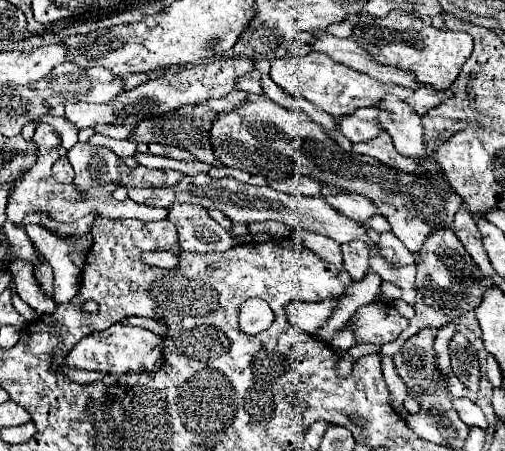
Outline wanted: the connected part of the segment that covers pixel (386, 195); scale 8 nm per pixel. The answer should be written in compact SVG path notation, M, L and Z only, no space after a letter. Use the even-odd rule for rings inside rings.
M231 91L223 99L209 99L209 107L219 113L211 127L211 149L213 149L215 157L221 161L221 165L263 175L269 179L269 183L285 179L291 173L293 175L299 173L299 175L307 175L307 177L313 177L313 179L329 183L329 185L339 185L351 193L361 193L377 203L379 213L389 221L391 231L397 237L401 237L401 241L399 241L393 233L379 235L379 248L374 247L374 250L370 252L369 261L370 268L376 273L367 271L367 275L359 283L353 283L345 289L345 293L341 295L339 307L335 309L335 313L331 315L327 325L315 333L315 337L319 341L329 343L331 337L335 335L335 331L343 323L347 323L361 305L373 303L377 299L377 289L379 289L377 273L384 280L381 283L381 291L386 300L401 299L401 291L403 291L403 301L413 305L415 293L417 293L415 291L417 267L411 265L411 263L415 263L413 253L417 255L421 251L425 237L429 237L429 233L433 233L433 229L445 229L445 227L451 229L453 227L453 217L461 203L461 197L457 197L453 193L453 189L449 189L449 181L445 181L445 177L441 177L441 173L429 173L429 175L427 173L423 173L423 175L401 173L399 169L379 163L373 157L359 155L353 151L343 153L343 149L325 135L323 127L313 123L307 115L279 107L265 93L261 93L257 97L249 97L247 101L245 99L247 99L247 93L243 93L243 91Z

